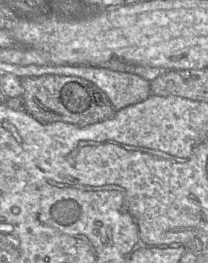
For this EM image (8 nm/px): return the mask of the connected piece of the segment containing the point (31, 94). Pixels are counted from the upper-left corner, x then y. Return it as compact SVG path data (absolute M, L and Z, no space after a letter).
M45 74L20 78L26 112L41 124L66 122L85 127L110 119L115 110L106 94L95 84L77 76L59 76Z

